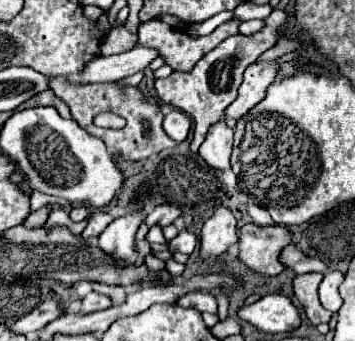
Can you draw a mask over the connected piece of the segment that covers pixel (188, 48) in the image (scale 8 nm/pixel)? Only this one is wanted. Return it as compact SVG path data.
M152 18L152 22L144 22L140 24L138 28L138 44L144 46L144 48L156 48L156 52L160 52L160 58L164 60L166 66L170 66L172 70L176 72L190 72L196 62L210 50L210 48L216 48L224 38L232 36L232 34L238 34L238 26L240 26L240 20L234 18L222 26L218 26L212 34L208 36L198 36L198 38L192 38L188 32L184 30L176 30L172 26L168 26L166 22L162 22L160 18Z

